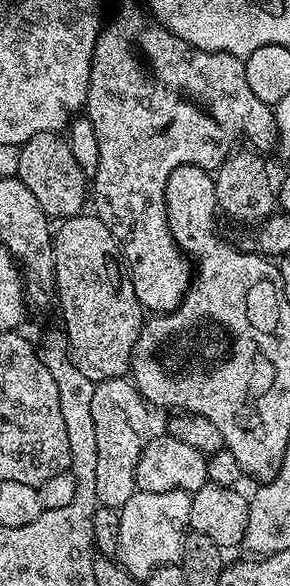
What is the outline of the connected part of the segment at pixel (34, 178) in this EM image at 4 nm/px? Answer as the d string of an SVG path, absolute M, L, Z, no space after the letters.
M38 132L38 136L30 136L30 140L24 142L20 147L16 177L26 184L26 188L30 188L30 192L34 192L34 197L48 213L49 219L72 218L85 209L90 194L89 179L82 168L78 168L78 160L74 160L74 152L68 146L67 137L59 133Z

